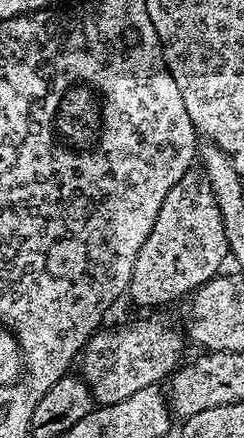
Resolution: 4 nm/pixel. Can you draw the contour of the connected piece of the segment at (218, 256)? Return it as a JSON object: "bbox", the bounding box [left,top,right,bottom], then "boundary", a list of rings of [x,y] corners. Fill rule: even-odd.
{"bbox":[129,170,228,308],"boundary":[[[191,170],[172,186],[172,190],[168,190],[168,198],[164,198],[164,206],[160,206],[160,214],[156,214],[152,234],[148,234],[144,246],[140,246],[140,254],[136,254],[129,299],[134,299],[142,308],[170,304],[219,275],[225,260],[228,260],[228,249],[220,206],[216,206],[212,186],[208,186],[201,171]]]}

